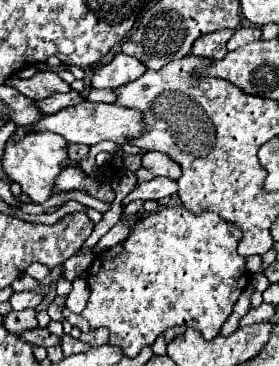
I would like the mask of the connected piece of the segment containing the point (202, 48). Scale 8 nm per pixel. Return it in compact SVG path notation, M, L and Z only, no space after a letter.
M219 30L213 34L205 34L205 38L197 38L191 54L209 60L221 60L227 54L227 40L233 36L233 32L235 30Z

